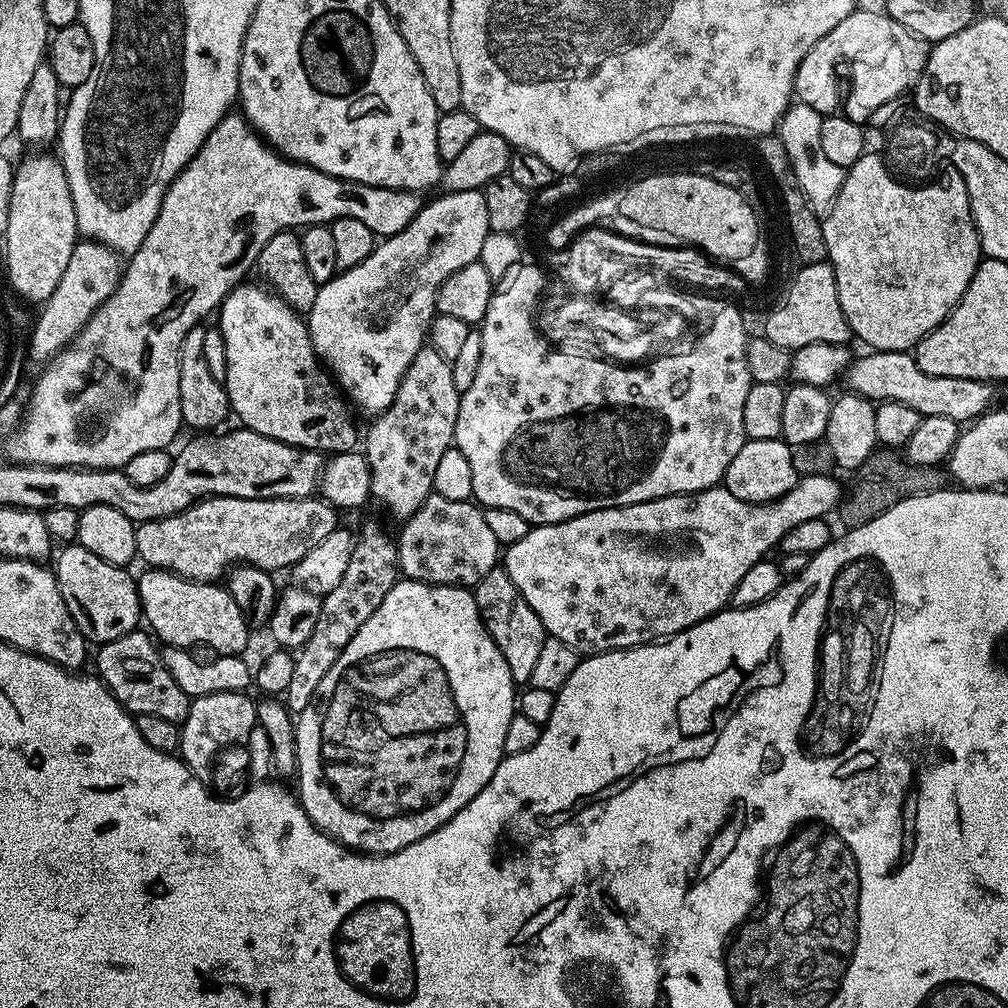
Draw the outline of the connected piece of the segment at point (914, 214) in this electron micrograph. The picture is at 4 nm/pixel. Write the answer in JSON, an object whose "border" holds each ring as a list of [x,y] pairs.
{"border":[[[862,154],[858,162],[854,162],[852,167],[845,171],[842,186],[827,209],[828,217],[826,215],[823,217],[824,237],[828,251],[827,263],[831,264],[834,270],[834,278],[838,286],[838,302],[842,306],[842,314],[846,314],[846,322],[850,326],[852,336],[860,339],[864,344],[869,344],[867,347],[877,352],[906,352],[915,349],[925,336],[929,336],[952,313],[952,309],[962,298],[970,278],[974,278],[976,265],[982,259],[980,239],[976,233],[976,224],[972,220],[968,191],[966,182],[962,182],[962,174],[958,174],[955,170],[948,170],[948,173],[941,178],[940,184],[928,184],[925,188],[907,188],[906,185],[896,181],[899,179],[893,175],[887,163],[879,155],[876,155],[877,157],[868,155]]]}

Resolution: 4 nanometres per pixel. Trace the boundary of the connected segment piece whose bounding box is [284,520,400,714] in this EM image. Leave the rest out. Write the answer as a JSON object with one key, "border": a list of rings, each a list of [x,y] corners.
{"border":[[[370,520],[357,531],[353,557],[342,574],[341,582],[334,586],[327,595],[321,597],[323,602],[321,613],[318,614],[317,625],[311,637],[295,655],[293,677],[290,686],[284,693],[284,703],[291,713],[298,714],[309,707],[318,683],[326,676],[338,654],[342,652],[350,638],[361,628],[370,615],[381,605],[382,599],[390,592],[400,578],[398,564],[398,548],[395,539],[384,530],[383,526]]]}

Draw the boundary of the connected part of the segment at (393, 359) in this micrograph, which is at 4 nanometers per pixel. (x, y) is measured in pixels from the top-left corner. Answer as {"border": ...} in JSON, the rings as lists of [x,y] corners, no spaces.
{"border":[[[483,191],[444,192],[440,194],[437,200],[432,200],[429,204],[427,201],[421,207],[420,213],[410,222],[410,226],[406,226],[406,230],[381,239],[373,252],[361,264],[353,268],[343,269],[339,274],[333,276],[331,280],[327,280],[325,284],[320,285],[318,298],[314,298],[314,306],[306,313],[306,323],[308,325],[308,333],[312,339],[312,349],[316,351],[317,357],[322,361],[323,367],[334,377],[337,385],[342,389],[343,395],[355,407],[357,404],[364,412],[379,414],[386,411],[390,404],[394,402],[394,396],[398,390],[398,386],[402,382],[402,378],[414,362],[414,358],[420,348],[425,347],[426,341],[429,339],[429,328],[432,325],[433,317],[438,312],[438,297],[442,282],[446,282],[446,278],[450,278],[450,274],[454,274],[458,270],[462,270],[479,261],[482,242],[486,242],[489,231],[488,219],[486,218],[486,198]]]}

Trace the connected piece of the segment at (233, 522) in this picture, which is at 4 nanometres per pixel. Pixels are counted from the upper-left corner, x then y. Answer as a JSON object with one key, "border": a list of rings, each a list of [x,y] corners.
{"border":[[[315,495],[291,500],[274,498],[273,500],[251,500],[233,496],[205,496],[197,504],[174,514],[170,518],[158,518],[154,522],[142,522],[136,525],[136,555],[152,570],[167,570],[175,576],[184,576],[187,580],[216,582],[237,564],[258,566],[262,570],[276,574],[279,568],[291,569],[318,542],[323,542],[337,528],[337,509],[327,500]]]}

